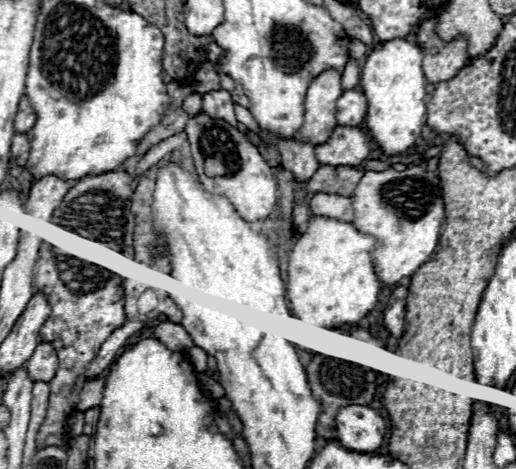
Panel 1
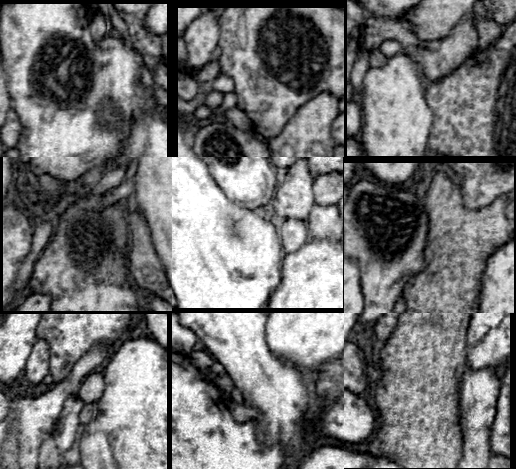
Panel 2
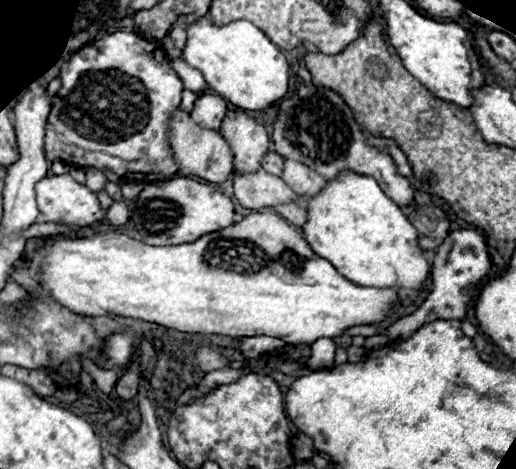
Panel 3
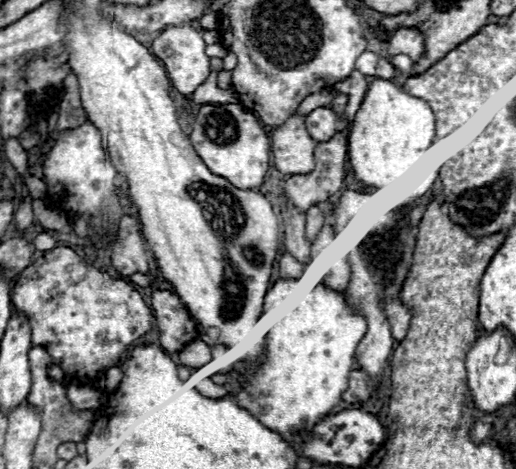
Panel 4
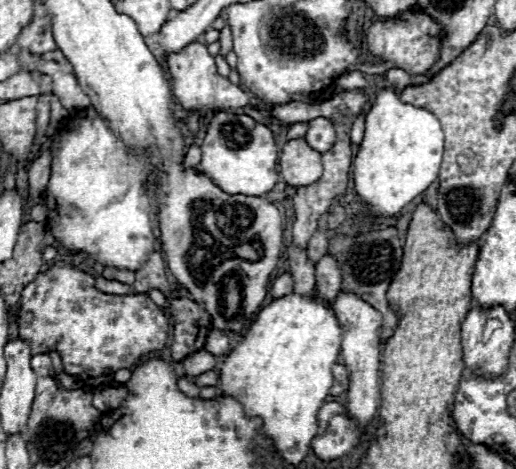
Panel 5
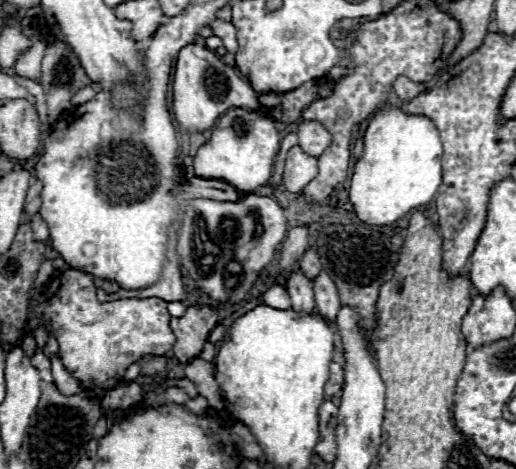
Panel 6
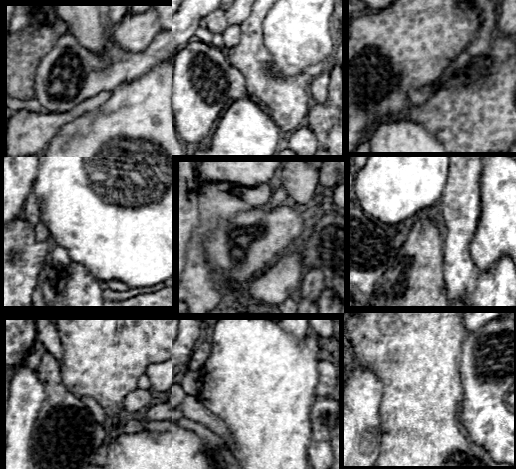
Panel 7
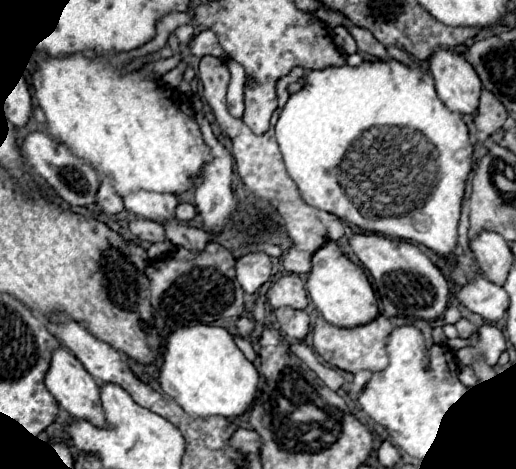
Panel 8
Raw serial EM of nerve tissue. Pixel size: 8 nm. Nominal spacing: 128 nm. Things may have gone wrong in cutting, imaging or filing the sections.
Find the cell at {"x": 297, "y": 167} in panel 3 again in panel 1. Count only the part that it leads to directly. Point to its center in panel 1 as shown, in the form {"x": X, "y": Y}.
{"x": 336, "y": 206}

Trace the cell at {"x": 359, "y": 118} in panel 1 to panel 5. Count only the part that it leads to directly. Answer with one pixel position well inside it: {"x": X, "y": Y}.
{"x": 321, "y": 135}

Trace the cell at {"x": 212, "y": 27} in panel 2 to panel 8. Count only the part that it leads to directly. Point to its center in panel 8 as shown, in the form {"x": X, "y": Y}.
{"x": 408, "y": 283}

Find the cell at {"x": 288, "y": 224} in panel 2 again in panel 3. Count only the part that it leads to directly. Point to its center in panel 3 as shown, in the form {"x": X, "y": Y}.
{"x": 294, "y": 212}

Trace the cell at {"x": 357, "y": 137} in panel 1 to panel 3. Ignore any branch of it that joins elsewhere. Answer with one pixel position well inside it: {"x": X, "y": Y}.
{"x": 250, "y": 143}

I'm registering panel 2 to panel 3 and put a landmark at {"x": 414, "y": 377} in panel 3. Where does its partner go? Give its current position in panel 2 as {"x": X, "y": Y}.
{"x": 217, "y": 442}

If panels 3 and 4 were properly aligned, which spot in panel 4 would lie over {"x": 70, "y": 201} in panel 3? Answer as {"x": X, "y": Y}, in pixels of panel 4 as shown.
{"x": 184, "y": 53}

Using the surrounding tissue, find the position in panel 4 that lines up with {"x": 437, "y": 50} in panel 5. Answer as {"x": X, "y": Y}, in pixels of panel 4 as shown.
{"x": 433, "y": 46}

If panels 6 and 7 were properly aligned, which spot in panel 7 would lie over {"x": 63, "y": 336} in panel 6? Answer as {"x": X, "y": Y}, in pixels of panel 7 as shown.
{"x": 69, "y": 343}

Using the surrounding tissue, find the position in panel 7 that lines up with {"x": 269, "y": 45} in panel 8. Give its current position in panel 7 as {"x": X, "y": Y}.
{"x": 110, "y": 352}

